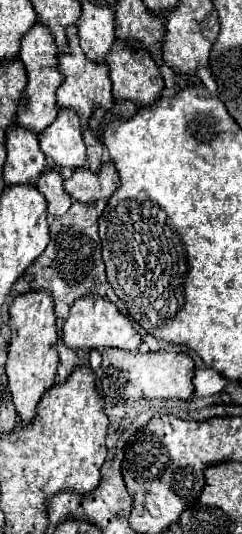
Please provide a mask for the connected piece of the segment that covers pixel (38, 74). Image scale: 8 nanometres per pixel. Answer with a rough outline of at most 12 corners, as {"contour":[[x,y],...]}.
{"contour":[[40,21],[24,33],[28,85],[16,121],[36,133],[56,119],[58,47]]}

